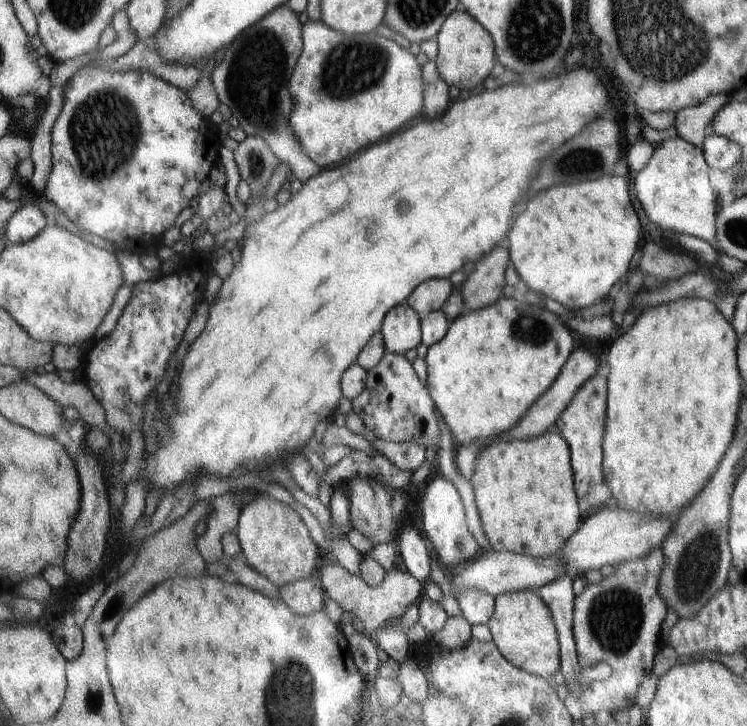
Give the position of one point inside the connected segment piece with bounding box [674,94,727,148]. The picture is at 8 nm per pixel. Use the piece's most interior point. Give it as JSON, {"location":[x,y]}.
{"location":[690,122]}

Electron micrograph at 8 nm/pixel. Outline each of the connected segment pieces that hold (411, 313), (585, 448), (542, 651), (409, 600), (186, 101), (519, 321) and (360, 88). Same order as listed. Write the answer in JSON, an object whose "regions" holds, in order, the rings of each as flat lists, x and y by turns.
{"regions":[[[408,303,397,306,386,317,382,333,390,352,405,355,422,344,422,317]],[[598,374,589,378,574,395,566,410,556,422,561,435,568,443,571,467,574,470,574,490,578,496,586,496,589,488,604,482,603,475,603,434,607,413,607,378]],[[526,589,497,597,497,609,489,625,491,626,495,643,521,669,526,669,528,672,541,676,543,679,554,679,554,674,560,672,561,644,557,633,556,621,553,619,553,613,549,605,541,599,538,591]],[[333,562,321,568,321,584,328,597,338,602,345,613,358,616,366,626,366,632,375,637,378,631,390,625,392,618,404,616,412,605,419,604,425,596,425,582,414,573,394,569,388,573,382,586,374,587,360,575,350,572,345,566]],[[89,66,80,69,68,80,65,93,65,105,62,114,58,117,53,128,53,153,55,158,55,169,52,173,46,198,53,200,68,213,80,226,92,234,97,234,114,244,116,248,133,252,137,255,146,255,155,252,161,245,165,244,166,234,174,228,178,216,190,208,194,200,199,200,202,195,202,187,209,180,213,168,218,164,219,150,222,148,223,140,218,133,218,119,205,117,194,104,193,96,186,89,181,89,170,81,156,76,148,71,122,71,112,72,102,67]],[[517,294,516,297,511,298,506,298,504,296,496,304,477,311,471,311,461,316,456,322,451,324,450,332,448,332,446,338,442,342,428,348,426,360,429,365,429,389,430,392,433,393,437,408,444,415,446,422,453,430,459,446,485,441,486,439,498,439,508,431,512,431,513,428,529,414,529,410,537,403,537,400,553,386,558,375,564,370,565,364,572,357,574,340,572,340,572,336,570,336,570,332,566,330,566,327,567,326,562,326,562,324,560,324,560,320,552,314,552,311,546,314,544,305,539,303,531,304,530,300,526,299,525,294]],[[308,20,304,26,305,51,293,74,291,92,296,101,291,124,303,148,318,164,332,168,364,148,370,148,384,138,406,128,422,116,425,108,423,67,410,49,379,33,347,35,333,29,324,20]]]}

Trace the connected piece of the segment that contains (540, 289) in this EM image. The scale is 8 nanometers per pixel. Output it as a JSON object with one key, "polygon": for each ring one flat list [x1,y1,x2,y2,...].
{"polygon":[[606,175,601,176,600,179,585,180,582,183,570,186,556,186,556,188,550,188,550,190,540,192,540,194,528,204,528,210,518,216,518,220,516,220,513,230,510,232,510,238,511,261,516,265,522,278,529,284,529,288,536,291,543,298,550,297,552,300,559,302,562,306,572,311,579,308,586,308,586,306,590,306,590,304,607,301,612,286,614,286,624,274,626,274,628,268,630,268,632,256,634,256,634,252,638,246,638,240,640,240,640,222,638,221,634,207,632,207,630,196,628,195,628,178,619,175]]}

